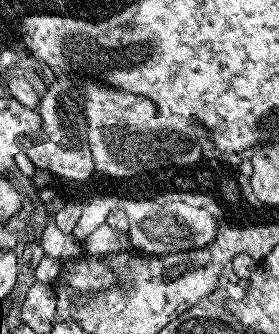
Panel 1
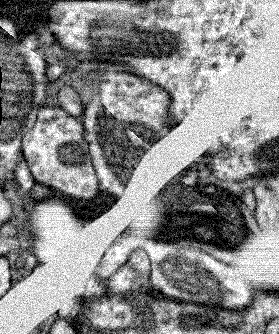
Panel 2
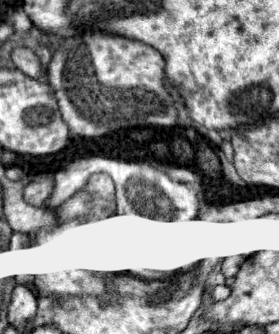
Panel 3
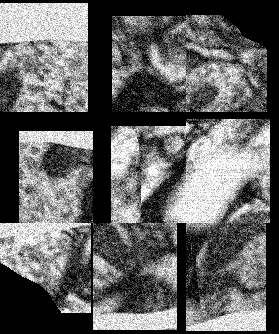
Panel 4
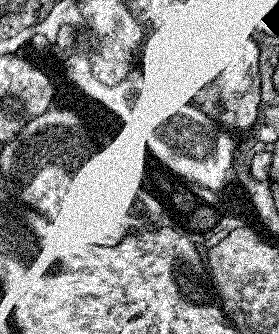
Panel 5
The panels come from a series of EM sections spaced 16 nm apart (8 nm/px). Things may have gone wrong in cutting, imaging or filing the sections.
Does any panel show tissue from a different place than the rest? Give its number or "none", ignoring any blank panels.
none

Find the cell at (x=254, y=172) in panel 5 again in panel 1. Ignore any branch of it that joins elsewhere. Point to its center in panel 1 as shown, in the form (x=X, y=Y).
(x=244, y=267)

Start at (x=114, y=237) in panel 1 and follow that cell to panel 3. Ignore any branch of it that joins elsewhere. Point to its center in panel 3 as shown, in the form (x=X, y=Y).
(x=79, y=205)

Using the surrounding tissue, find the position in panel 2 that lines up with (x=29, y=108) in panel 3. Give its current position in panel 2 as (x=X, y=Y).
(x=64, y=143)

